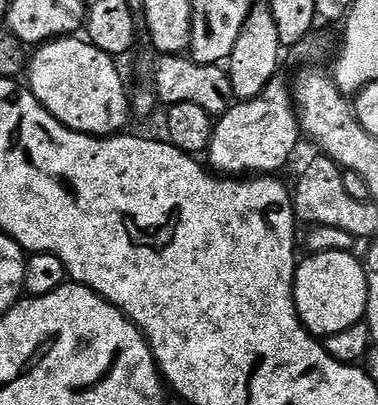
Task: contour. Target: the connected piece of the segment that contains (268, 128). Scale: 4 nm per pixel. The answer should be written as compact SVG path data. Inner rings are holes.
M275 79L247 101L238 101L215 120L214 134L208 150L209 168L218 175L235 179L243 175L278 175L298 149L300 126L298 110L292 100L292 89L282 79Z

